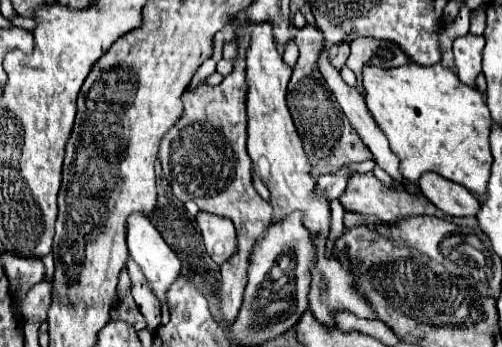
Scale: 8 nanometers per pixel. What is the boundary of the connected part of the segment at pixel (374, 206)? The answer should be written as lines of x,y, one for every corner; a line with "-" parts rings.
352,173
348,179
348,185
346,185
346,191
340,195
340,203
346,211
374,215
380,221
392,221
392,219
400,219
406,215
434,215
438,219
446,219
446,221
454,223
452,215
444,215
440,209
436,209
432,203
428,203
428,199
424,199
424,195
410,195
402,187
390,189
390,187
382,185
374,177
374,173

